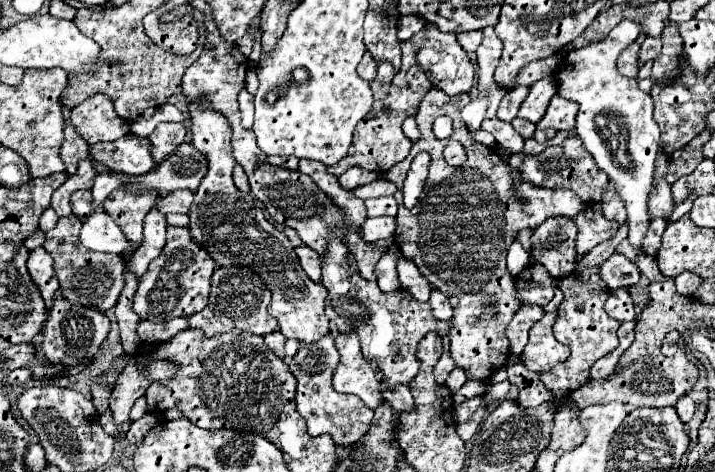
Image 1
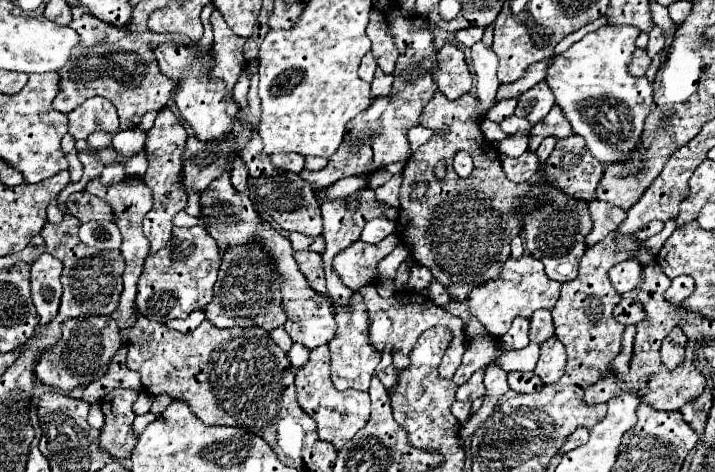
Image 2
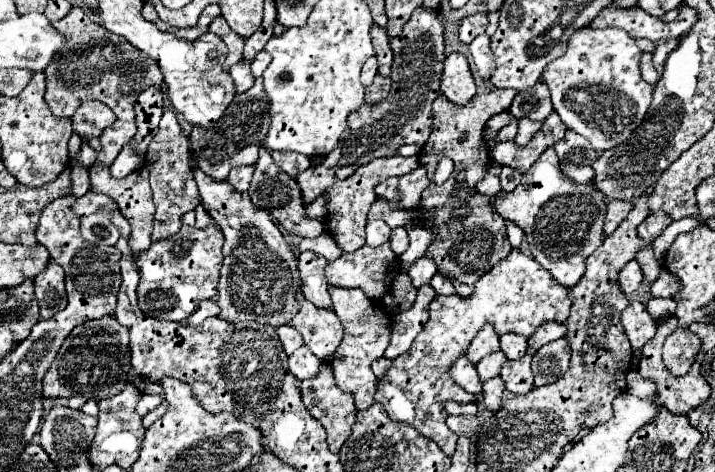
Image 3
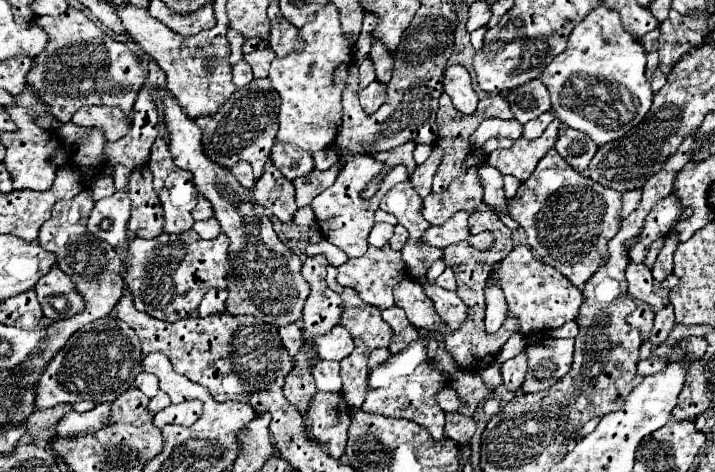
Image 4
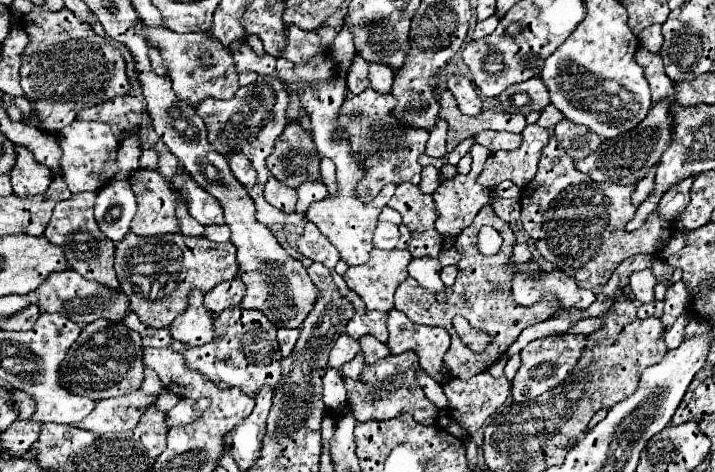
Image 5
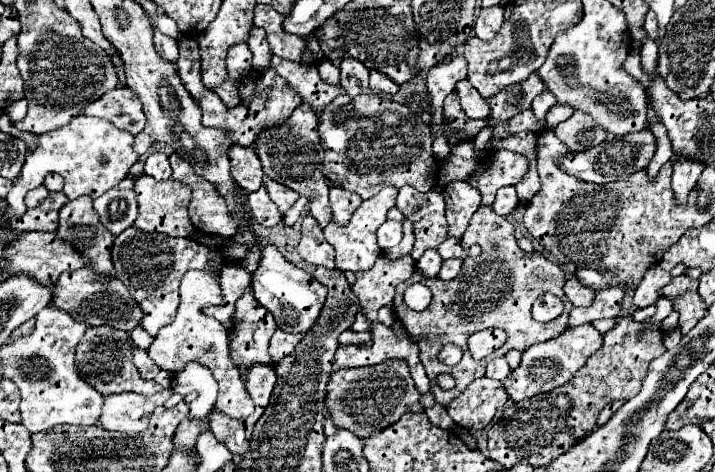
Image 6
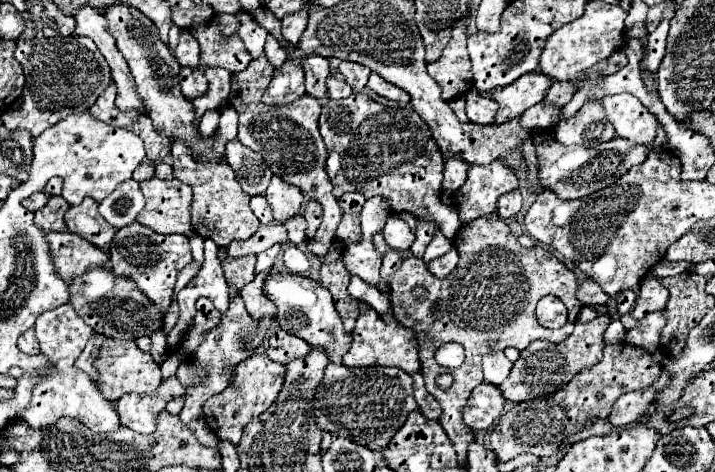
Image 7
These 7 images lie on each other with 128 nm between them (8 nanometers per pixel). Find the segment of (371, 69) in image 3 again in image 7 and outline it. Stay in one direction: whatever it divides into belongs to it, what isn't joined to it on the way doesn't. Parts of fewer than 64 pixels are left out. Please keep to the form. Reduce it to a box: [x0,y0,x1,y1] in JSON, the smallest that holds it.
[340,62,370,92]

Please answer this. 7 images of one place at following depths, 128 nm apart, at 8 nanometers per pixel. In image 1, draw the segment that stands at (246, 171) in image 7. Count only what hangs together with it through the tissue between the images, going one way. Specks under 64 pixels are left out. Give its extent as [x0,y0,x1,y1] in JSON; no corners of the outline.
[234,164,250,192]

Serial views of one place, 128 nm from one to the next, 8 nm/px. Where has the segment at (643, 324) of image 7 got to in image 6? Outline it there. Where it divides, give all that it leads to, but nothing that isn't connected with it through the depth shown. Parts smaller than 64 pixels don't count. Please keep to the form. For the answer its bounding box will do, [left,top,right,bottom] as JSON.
[650,296,672,322]

